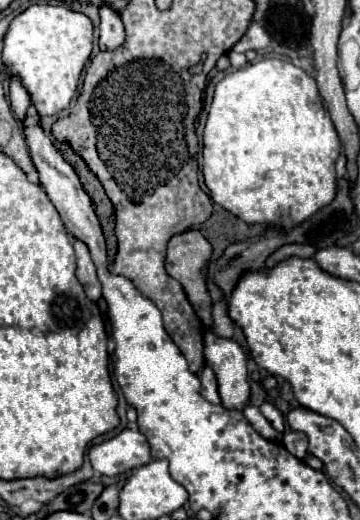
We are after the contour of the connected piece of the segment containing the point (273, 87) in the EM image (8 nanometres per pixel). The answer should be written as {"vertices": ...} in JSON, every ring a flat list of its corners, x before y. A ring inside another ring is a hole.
{"vertices":[[265,58,227,74,215,88,202,144,202,173,211,198,247,224,293,228,327,206,337,194,335,162,341,154,341,138,315,78,291,62]]}

